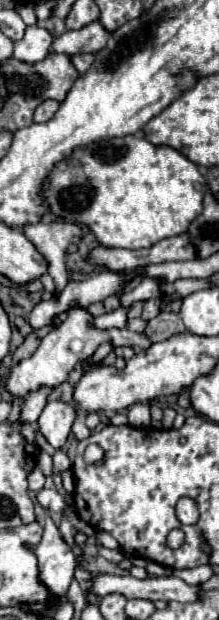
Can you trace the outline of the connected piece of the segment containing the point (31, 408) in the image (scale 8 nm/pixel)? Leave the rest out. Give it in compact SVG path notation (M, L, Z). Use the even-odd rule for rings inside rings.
M45 387L45 391L35 391L33 395L29 395L29 397L25 399L25 403L23 403L23 407L21 407L21 417L19 417L19 421L17 421L17 429L19 429L19 425L23 425L23 423L31 423L31 425L33 425L33 423L37 421L37 417L41 415L41 411L43 411L43 407L45 407L45 403L47 403L49 391L51 391L51 389Z

